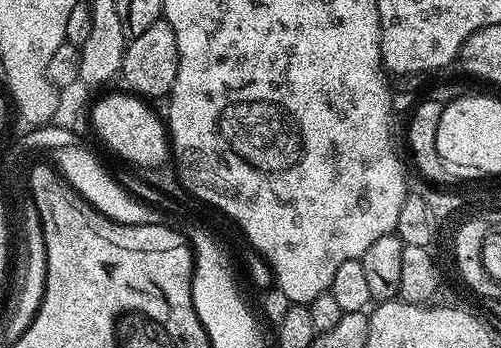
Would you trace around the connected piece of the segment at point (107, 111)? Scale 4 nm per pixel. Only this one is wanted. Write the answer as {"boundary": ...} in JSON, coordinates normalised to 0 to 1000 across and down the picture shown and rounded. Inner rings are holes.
{"boundary":[[[228,267],[206,290],[186,293],[184,371],[190,371],[212,402],[216,425],[230,428],[248,460],[261,463],[263,471],[275,474],[273,480],[291,486],[333,471],[343,440],[343,417],[335,402],[335,371],[325,339],[321,348],[291,305],[297,299],[289,287],[244,267]]]}

